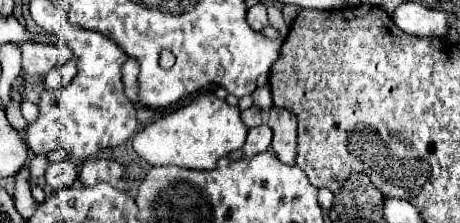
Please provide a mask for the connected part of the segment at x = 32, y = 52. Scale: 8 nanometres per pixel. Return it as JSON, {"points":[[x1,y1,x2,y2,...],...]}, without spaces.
{"points":[[24,42,22,46,22,72,28,76,46,76,54,66,72,56,72,50,64,44,38,44]]}

